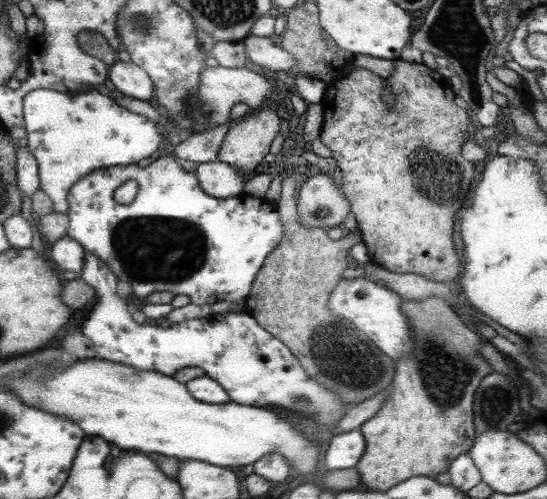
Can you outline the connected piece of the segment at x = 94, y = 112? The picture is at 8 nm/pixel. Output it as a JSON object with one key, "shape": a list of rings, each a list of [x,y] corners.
{"shape":[[[50,89],[30,91],[22,97],[22,115],[27,149],[37,164],[39,189],[52,201],[52,209],[56,213],[66,213],[68,190],[81,177],[98,168],[136,164],[141,159],[153,157],[160,143],[156,123],[142,115],[130,113],[96,90],[76,96],[68,96]]]}

